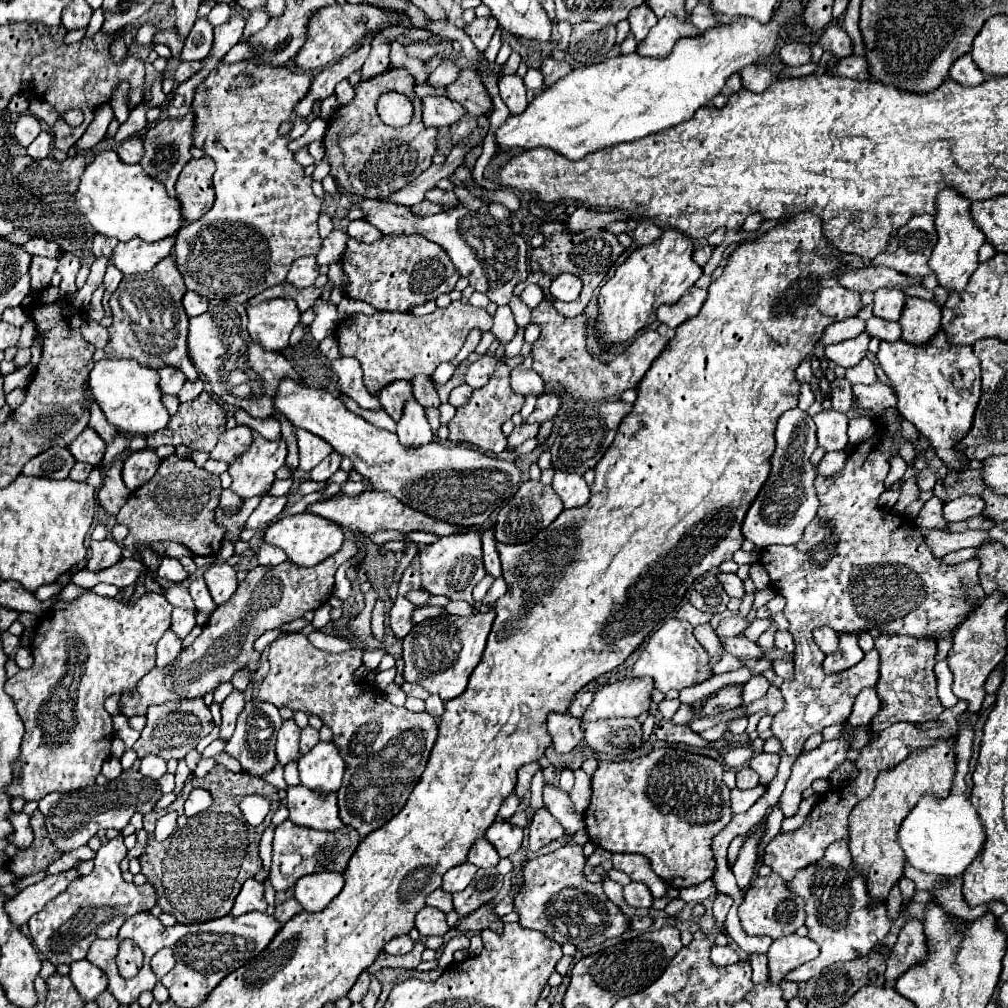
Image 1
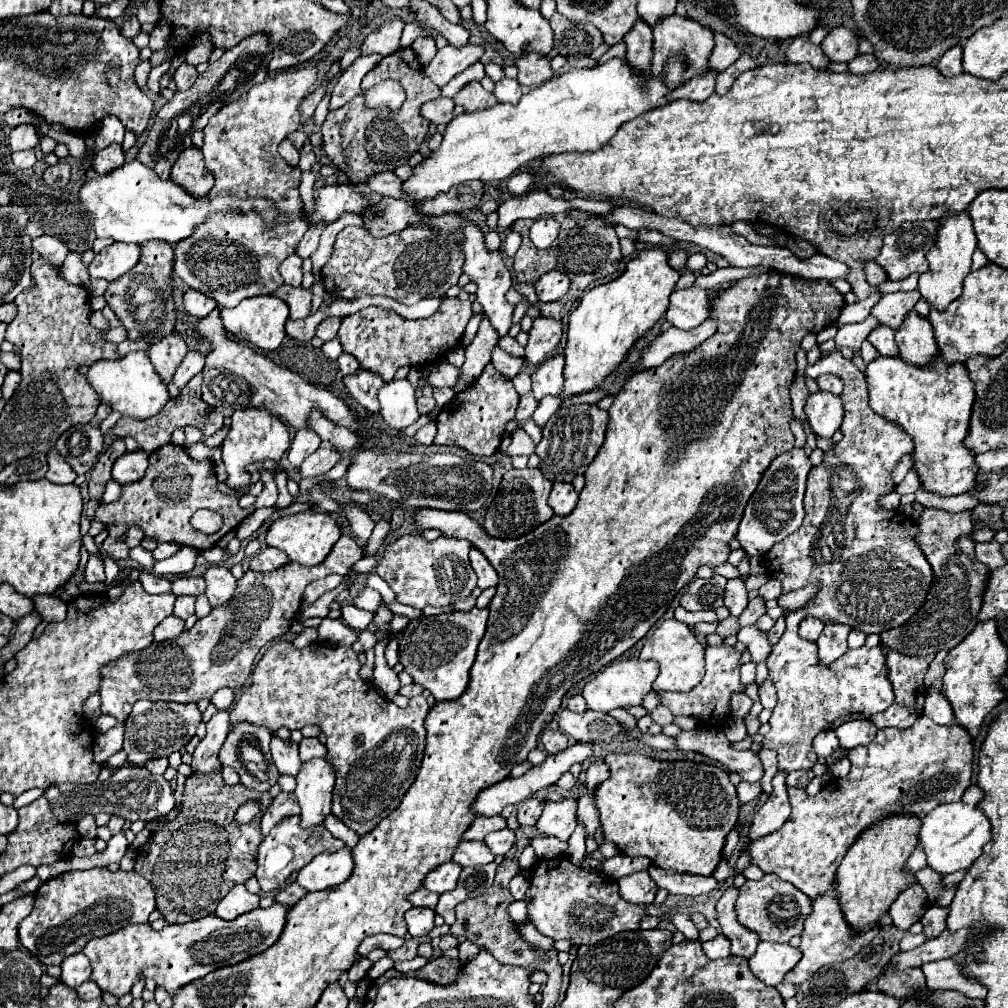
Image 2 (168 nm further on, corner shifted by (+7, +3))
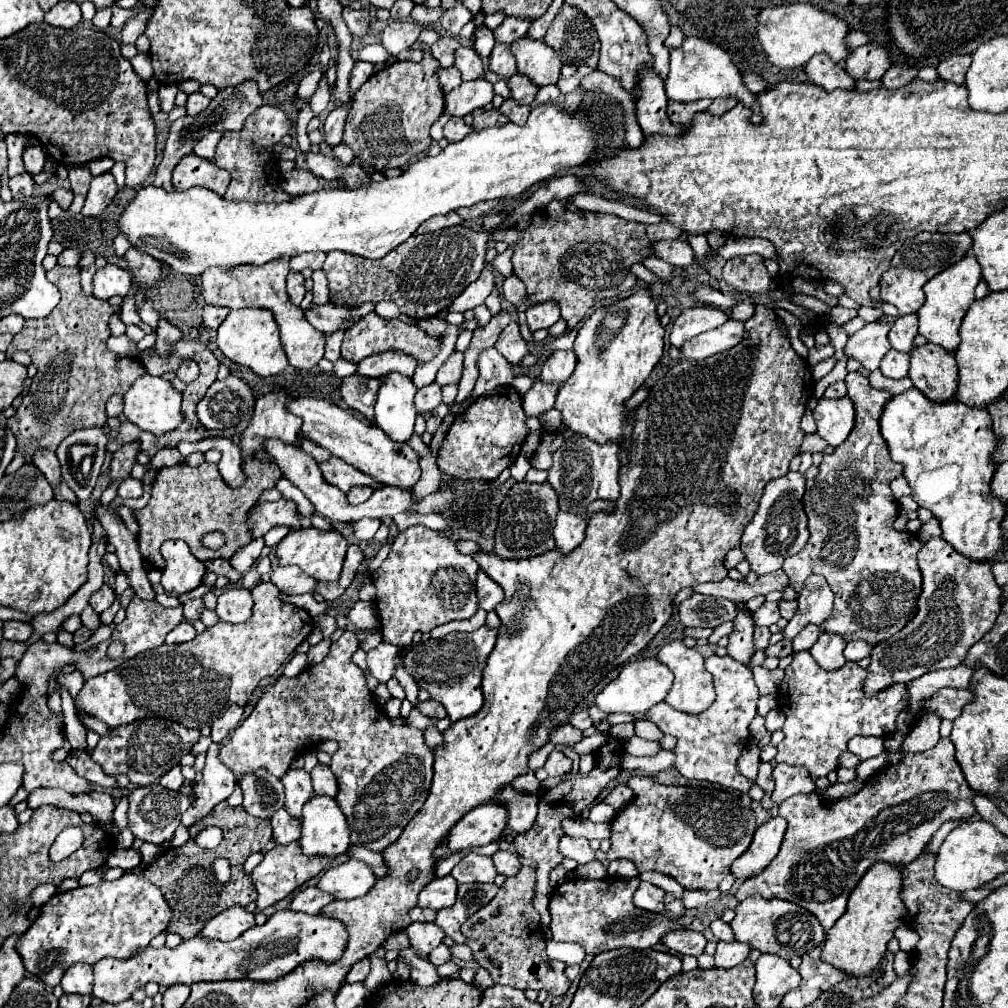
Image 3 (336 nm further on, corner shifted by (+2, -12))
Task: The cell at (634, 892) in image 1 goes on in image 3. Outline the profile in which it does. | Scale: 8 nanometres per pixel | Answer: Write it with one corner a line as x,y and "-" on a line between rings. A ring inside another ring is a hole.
641,881
637,891
635,891
635,895
633,895
633,903
639,909
661,913
663,911
663,895
665,895
663,889
659,889
659,887
651,885
651,883

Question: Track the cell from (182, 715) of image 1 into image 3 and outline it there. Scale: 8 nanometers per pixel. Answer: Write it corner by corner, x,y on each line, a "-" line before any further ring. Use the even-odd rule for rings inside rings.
149,717
149,719
139,719
135,723
113,729
109,737
99,739
97,747
89,755
95,763
103,767
107,775
125,773
135,787
137,785
145,787
145,785
159,783
161,775
165,775
169,769
179,765
181,757
193,749
199,737
201,737
199,729
187,729
175,721

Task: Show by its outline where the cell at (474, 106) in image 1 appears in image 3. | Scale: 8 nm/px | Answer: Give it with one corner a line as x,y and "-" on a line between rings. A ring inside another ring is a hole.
475,109
473,111
473,129
485,129
485,127
497,127
501,123
501,113
499,111
485,111
485,109

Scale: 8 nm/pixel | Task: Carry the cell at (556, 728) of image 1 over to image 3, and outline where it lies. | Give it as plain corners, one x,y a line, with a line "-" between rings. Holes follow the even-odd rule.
553,751
547,757
545,767
543,769
537,769
535,775
537,775
539,781
545,781
549,777
557,777
557,775
563,775
567,771
571,771
571,759
565,753
561,753
561,751

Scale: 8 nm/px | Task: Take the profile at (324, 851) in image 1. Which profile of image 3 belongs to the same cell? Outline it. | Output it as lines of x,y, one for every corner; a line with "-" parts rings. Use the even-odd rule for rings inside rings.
293,841
289,845
277,845
271,851
265,853
265,859
251,871
253,885
257,889
257,907
263,911
265,907
275,905
277,901
285,899
289,893
293,893
299,885
309,881
311,877
319,875
321,871
333,867
337,861
343,861
343,857
327,857
327,855
305,855
301,853
299,841

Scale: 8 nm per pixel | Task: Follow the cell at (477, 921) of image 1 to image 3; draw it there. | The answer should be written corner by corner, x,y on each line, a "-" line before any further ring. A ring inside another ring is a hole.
523,865
517,875
505,879
489,905
473,913
461,925
461,933
473,951
473,959
489,971
495,983
517,989
547,989
561,999
569,989
569,981
563,973
565,963
553,961
545,953
545,933
539,927
539,913
531,903
533,885
535,871
531,865

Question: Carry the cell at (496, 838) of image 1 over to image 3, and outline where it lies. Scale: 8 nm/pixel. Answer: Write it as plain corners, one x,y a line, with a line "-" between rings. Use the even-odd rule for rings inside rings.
497,851
493,855
493,861
495,861
495,867
501,875
505,877
511,877
515,875
519,869
521,869
521,863
519,863
519,857
515,853
509,853
509,851

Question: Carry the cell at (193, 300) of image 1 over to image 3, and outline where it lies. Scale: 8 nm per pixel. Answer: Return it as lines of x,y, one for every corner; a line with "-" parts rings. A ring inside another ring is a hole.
205,305
203,307
203,325
209,329
217,329
221,325
221,321
229,315
229,311
225,307
213,307
213,305

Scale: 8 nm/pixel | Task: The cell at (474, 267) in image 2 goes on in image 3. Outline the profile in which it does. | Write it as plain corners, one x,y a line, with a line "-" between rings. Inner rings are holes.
515,321
509,323
509,325
501,331
501,335
499,335
497,343
495,343
495,349
497,349
507,361
511,361
513,365
519,365
521,359
529,353
529,347
527,347
525,339
521,337
519,325
517,325

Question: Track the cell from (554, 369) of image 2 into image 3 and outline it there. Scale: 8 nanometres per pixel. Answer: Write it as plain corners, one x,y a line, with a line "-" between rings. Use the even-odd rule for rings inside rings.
569,349
569,351
555,351
543,365
541,369
541,375
539,375
539,381
541,383
553,383
557,387
561,387
573,373
575,369
575,363
577,363
577,357
575,353

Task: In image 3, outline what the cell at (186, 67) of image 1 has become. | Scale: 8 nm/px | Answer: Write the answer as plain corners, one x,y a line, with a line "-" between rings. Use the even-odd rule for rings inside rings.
201,91
191,93
187,99
187,115
197,115
199,111
203,111
209,105
209,97
205,97

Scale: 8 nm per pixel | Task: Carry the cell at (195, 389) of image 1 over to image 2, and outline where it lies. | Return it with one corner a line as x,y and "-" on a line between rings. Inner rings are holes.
190,350
186,356
184,356
184,360
180,362
180,366
176,368
176,374
174,374
174,384
178,386
178,388
184,388
186,384
188,384
188,380
192,378
192,376
196,376
200,370
204,368
204,354
200,354
200,352
196,352
196,350

